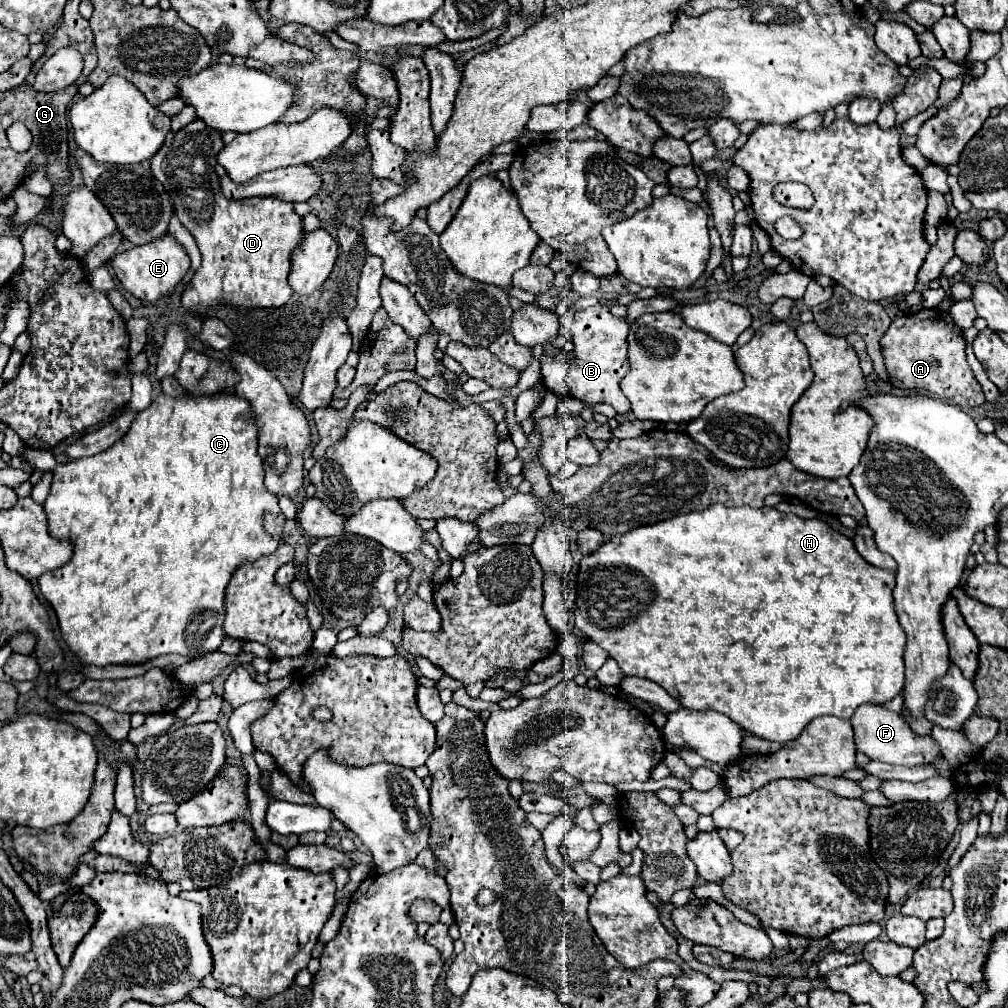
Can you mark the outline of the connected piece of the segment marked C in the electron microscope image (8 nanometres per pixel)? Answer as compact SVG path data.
M160 394L154 400L154 404L150 404L146 410L138 414L130 430L114 446L110 446L108 450L96 456L78 458L74 462L56 462L50 450L24 448L18 454L18 458L22 458L34 470L52 472L50 492L44 500L48 530L50 530L50 536L56 540L68 540L70 544L74 542L70 562L66 562L58 570L42 574L38 578L38 586L42 596L52 604L58 616L62 640L68 644L68 648L78 656L78 660L84 666L104 668L110 664L144 664L162 654L182 654L182 656L198 658L206 652L216 652L220 648L224 640L222 624L226 616L224 592L232 578L232 572L248 560L256 560L264 554L272 554L282 540L282 528L286 522L284 514L278 508L278 498L272 492L268 492L264 486L264 464L262 464L262 458L256 454L258 430L250 414L252 410L248 402L234 394L216 394L216 396L186 394L186 398L170 398L166 394Z

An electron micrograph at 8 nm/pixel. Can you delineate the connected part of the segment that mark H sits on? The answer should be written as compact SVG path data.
M712 504L710 508L704 508L700 512L688 512L688 514L680 514L678 518L670 518L664 522L656 522L652 526L642 526L636 530L630 530L628 534L620 534L620 536L612 536L606 538L604 544L600 548L596 548L592 554L584 556L580 560L580 568L578 568L578 576L576 576L576 606L574 606L574 620L576 620L576 628L588 636L590 640L594 640L598 646L602 646L620 666L620 670L624 674L630 676L640 676L640 678L648 678L656 684L660 684L672 698L676 698L680 702L680 706L684 708L692 708L692 710L716 710L716 712L724 712L728 714L736 724L740 724L746 732L764 738L764 740L776 740L776 742L788 742L798 738L798 734L804 730L804 726L808 722L812 722L818 716L836 716L836 718L850 718L854 714L854 710L864 704L864 702L874 702L874 704L884 704L888 700L892 700L896 694L902 692L904 688L904 644L906 644L906 634L902 630L902 626L898 624L898 616L894 612L894 600L892 600L892 590L896 584L896 574L892 570L882 570L882 568L874 568L868 562L864 562L864 558L854 550L854 542L840 534L838 530L834 530L832 526L828 526L822 520L804 520L796 514L782 514L776 508L748 508L748 506L740 506L740 508L728 508L722 504Z

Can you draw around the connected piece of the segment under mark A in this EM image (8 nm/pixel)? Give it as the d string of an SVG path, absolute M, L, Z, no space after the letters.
M932 308L892 318L890 328L880 340L890 382L900 390L924 390L948 404L964 410L984 404L984 392L966 362L966 342L962 330L956 328L948 310Z

